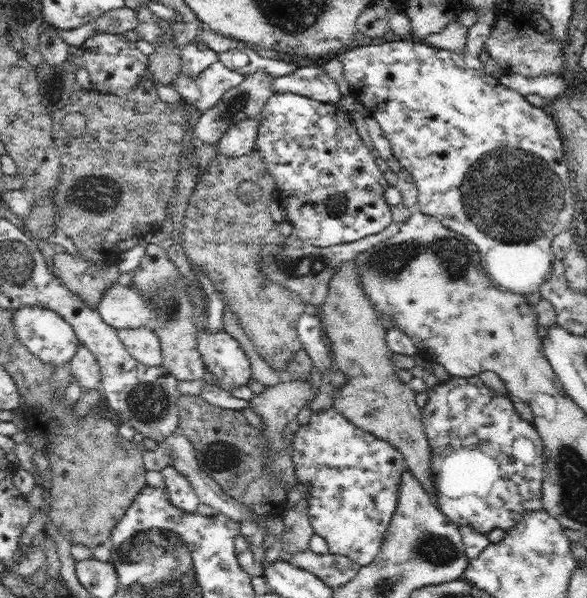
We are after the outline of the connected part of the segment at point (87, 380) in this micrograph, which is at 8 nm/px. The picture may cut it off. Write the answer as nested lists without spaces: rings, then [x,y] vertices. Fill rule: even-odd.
[[[82,343],[78,345],[74,357],[69,361],[71,374],[76,383],[85,391],[100,389],[101,375],[97,359],[94,354]]]

